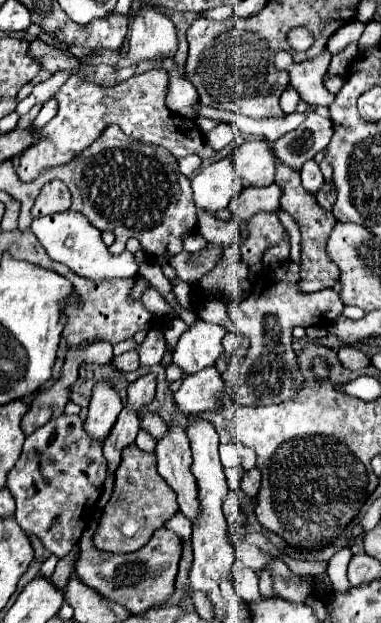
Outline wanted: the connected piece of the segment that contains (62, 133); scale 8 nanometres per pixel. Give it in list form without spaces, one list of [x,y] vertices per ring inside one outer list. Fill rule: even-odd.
[[[149,70],[145,74],[117,82],[115,86],[99,86],[95,82],[85,82],[77,76],[71,76],[55,96],[59,102],[55,118],[37,132],[37,142],[23,150],[17,168],[19,176],[31,180],[45,168],[67,164],[81,150],[91,146],[91,142],[109,124],[117,124],[127,136],[135,140],[167,148],[175,158],[183,158],[187,154],[199,154],[201,158],[215,156],[215,150],[205,144],[201,130],[193,120],[167,110],[165,88],[167,74],[163,70]]]

